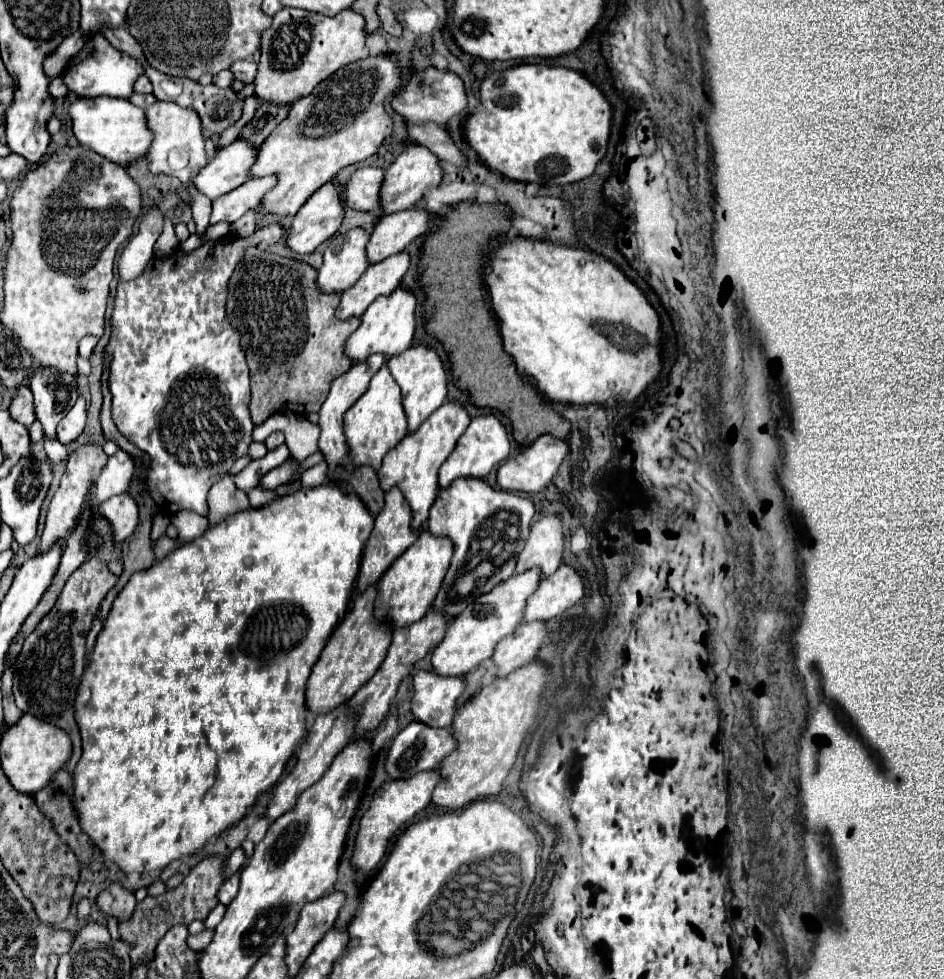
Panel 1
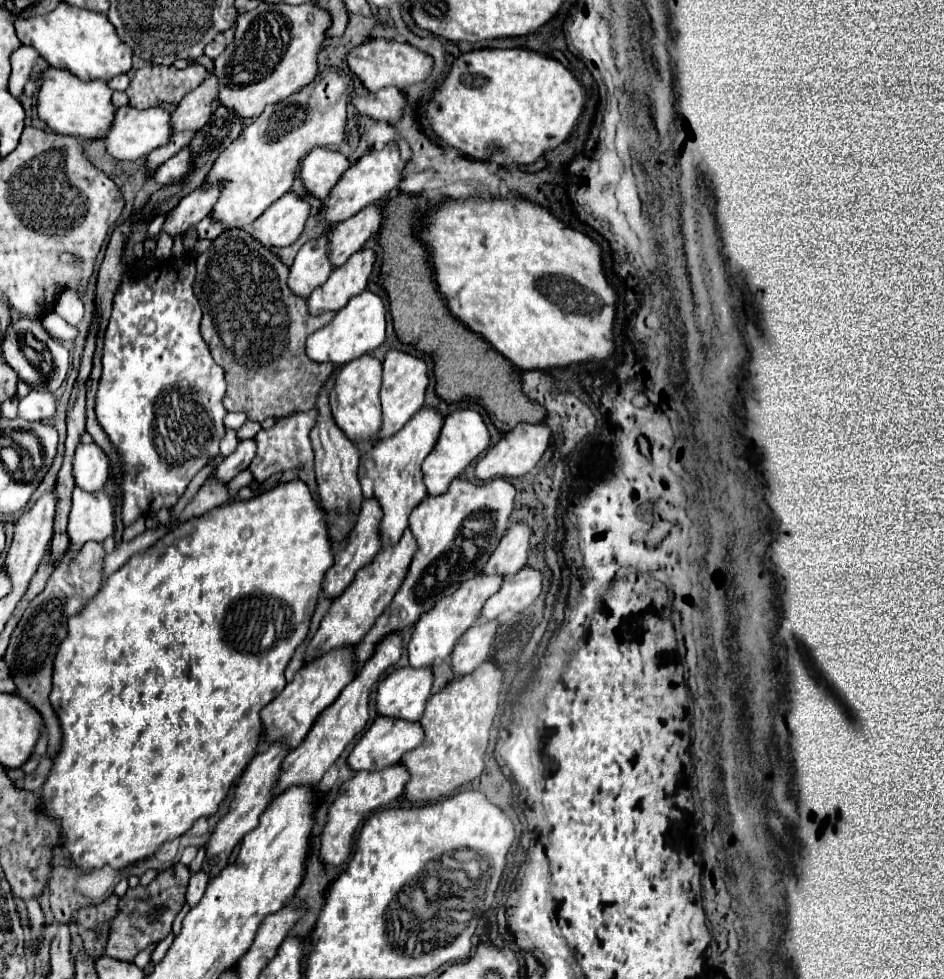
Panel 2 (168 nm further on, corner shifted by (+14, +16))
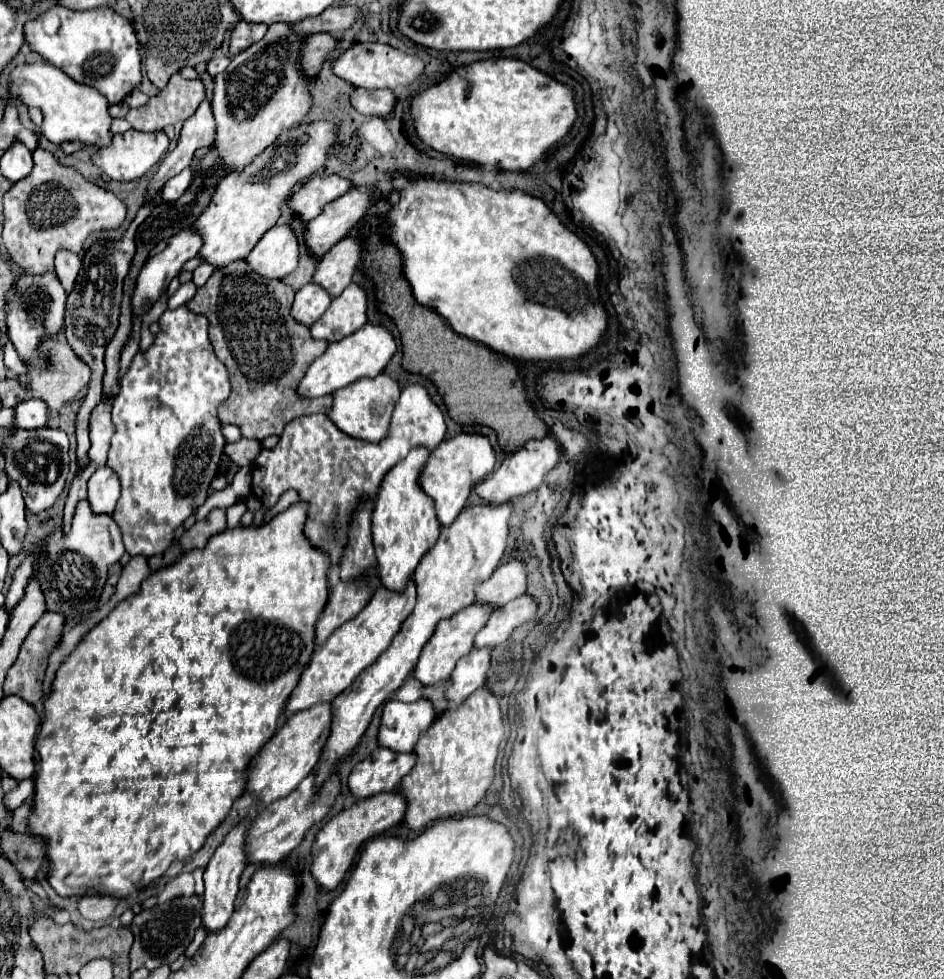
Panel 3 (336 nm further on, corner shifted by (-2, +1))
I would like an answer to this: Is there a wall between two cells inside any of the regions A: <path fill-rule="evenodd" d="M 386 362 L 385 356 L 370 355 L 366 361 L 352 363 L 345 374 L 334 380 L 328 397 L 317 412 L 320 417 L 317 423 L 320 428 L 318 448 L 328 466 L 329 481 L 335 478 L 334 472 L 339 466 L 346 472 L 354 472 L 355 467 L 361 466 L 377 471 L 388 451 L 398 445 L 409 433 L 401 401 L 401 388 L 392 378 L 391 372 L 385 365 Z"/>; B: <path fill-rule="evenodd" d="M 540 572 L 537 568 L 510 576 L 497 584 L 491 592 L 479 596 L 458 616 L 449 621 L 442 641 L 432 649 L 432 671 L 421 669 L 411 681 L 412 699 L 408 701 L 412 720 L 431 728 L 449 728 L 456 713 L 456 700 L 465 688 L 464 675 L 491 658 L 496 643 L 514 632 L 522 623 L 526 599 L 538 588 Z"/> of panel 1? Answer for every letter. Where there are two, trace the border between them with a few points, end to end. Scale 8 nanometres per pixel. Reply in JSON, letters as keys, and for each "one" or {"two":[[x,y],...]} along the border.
{"A":{"two":[[384,365],[373,374],[365,390],[342,416],[342,429],[350,458],[355,466]]},"B":{"two":[[432,671],[439,675],[463,676]]}}

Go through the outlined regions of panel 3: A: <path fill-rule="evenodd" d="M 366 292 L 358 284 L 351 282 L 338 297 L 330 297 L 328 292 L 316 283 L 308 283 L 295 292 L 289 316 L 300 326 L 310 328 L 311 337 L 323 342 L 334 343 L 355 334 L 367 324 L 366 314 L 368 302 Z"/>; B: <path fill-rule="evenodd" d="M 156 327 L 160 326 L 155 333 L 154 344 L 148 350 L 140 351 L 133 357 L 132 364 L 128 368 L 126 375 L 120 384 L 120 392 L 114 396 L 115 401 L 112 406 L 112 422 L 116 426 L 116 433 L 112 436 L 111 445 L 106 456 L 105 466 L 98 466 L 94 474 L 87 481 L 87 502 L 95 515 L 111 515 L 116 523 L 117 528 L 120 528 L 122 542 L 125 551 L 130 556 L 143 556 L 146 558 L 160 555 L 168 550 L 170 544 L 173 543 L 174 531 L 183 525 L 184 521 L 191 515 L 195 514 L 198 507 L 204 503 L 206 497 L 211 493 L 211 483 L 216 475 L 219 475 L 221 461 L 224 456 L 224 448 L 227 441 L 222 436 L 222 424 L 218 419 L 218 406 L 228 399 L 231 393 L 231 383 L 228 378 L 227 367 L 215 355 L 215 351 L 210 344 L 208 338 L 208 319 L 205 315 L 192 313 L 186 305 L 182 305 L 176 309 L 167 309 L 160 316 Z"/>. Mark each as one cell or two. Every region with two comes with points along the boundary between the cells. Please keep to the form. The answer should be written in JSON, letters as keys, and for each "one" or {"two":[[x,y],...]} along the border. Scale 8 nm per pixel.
{"A":{"two":[[333,298],[325,310],[308,327]]},"B":{"two":[[104,466],[108,466],[115,473],[120,486],[120,492],[111,514]]}}

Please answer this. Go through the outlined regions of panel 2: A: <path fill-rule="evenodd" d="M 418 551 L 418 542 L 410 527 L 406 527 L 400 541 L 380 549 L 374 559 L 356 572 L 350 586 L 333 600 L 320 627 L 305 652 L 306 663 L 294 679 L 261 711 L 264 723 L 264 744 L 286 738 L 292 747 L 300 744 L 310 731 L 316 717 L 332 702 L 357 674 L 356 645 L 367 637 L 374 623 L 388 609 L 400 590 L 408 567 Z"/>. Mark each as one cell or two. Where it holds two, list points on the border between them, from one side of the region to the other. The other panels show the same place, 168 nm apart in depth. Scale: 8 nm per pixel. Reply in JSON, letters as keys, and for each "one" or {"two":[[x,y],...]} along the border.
{"A":{"two":[[355,645],[334,647],[323,651],[306,662]]}}

